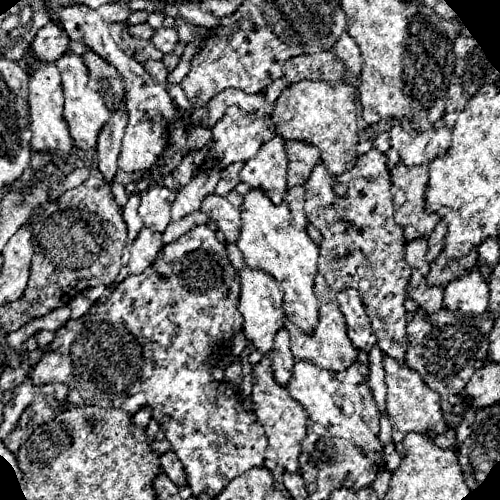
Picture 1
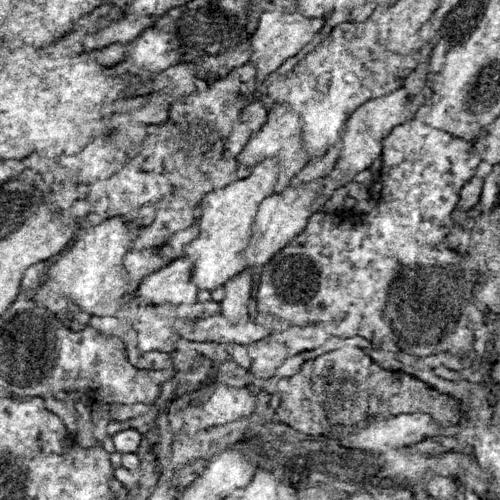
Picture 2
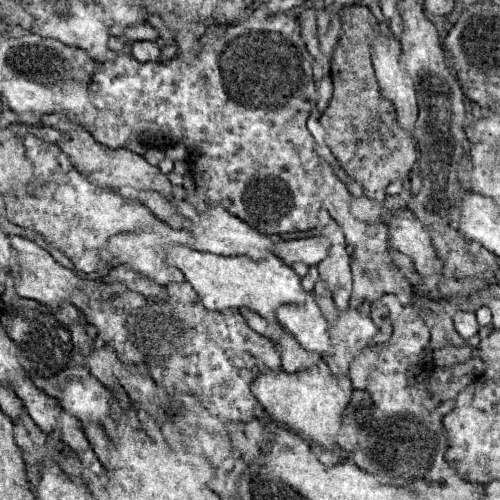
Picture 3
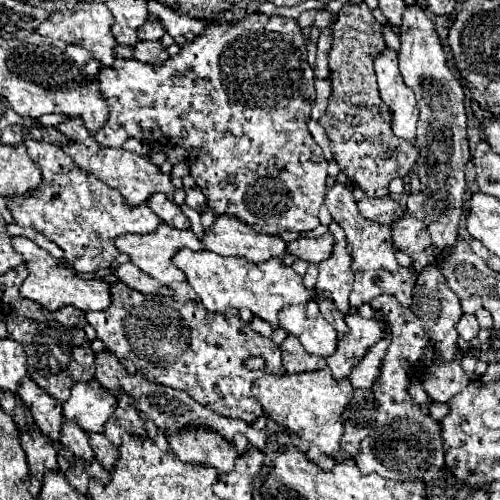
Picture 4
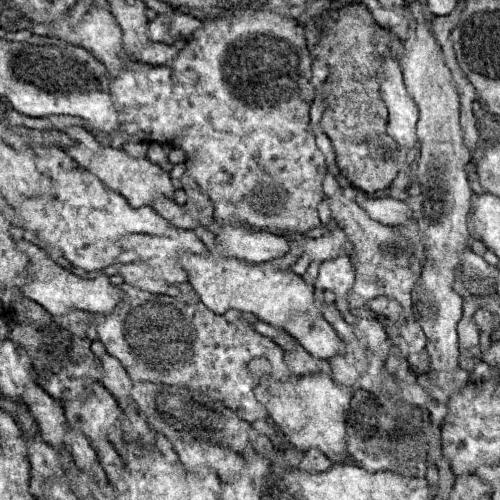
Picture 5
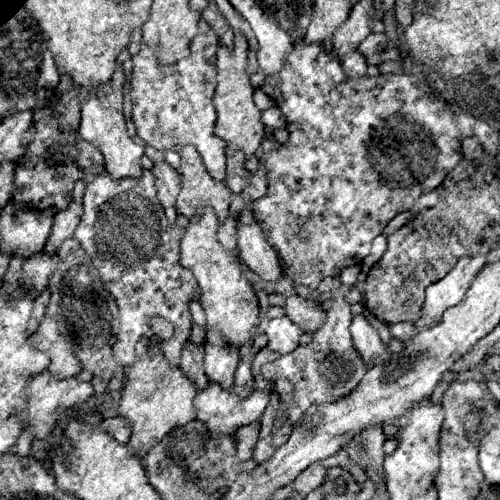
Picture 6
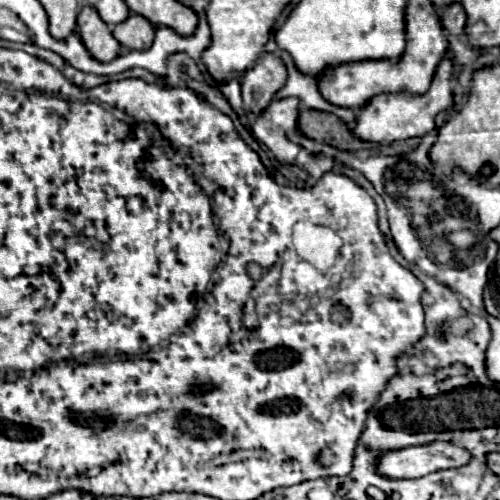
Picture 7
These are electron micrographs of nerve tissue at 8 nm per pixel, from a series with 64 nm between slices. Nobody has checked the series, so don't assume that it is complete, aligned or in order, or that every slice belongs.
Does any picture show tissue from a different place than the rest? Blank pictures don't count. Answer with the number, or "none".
7

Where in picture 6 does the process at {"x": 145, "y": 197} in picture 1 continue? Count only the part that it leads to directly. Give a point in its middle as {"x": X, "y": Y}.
{"x": 373, "y": 350}

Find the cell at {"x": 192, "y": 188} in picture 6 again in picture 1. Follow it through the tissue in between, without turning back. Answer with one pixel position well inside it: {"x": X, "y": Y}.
{"x": 328, "y": 345}

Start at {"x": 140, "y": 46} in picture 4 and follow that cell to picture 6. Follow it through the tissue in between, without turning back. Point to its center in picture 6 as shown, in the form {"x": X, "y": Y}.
{"x": 354, "y": 65}

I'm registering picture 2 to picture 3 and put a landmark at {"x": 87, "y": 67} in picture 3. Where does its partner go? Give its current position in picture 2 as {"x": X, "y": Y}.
{"x": 467, "y": 137}

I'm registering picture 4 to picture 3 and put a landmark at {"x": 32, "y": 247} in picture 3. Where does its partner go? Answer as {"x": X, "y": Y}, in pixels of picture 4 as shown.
{"x": 32, "y": 247}

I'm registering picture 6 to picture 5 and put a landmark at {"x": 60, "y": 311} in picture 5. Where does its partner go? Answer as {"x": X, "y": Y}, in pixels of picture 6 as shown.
{"x": 87, "y": 135}

